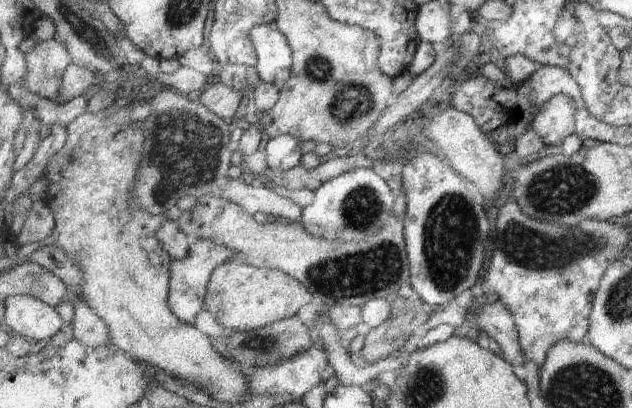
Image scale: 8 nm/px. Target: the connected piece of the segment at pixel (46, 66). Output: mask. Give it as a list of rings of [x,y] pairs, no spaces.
[[[58,39],[48,42],[38,42],[27,55],[29,60],[29,74],[26,81],[21,81],[24,86],[29,89],[36,90],[44,87],[44,97],[52,102],[61,102],[56,104],[64,104],[62,97],[62,87],[66,71],[75,64],[74,57],[66,47]]]

